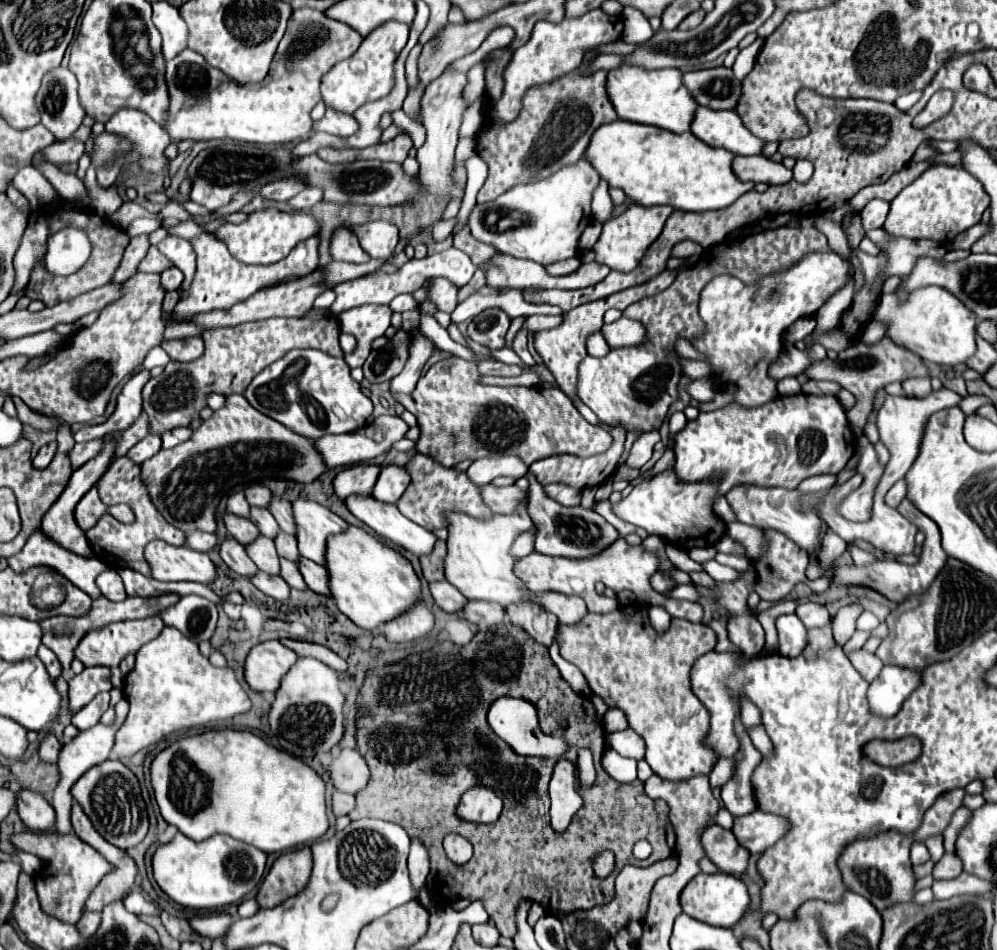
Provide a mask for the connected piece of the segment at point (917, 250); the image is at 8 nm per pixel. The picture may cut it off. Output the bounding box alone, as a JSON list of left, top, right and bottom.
[867,228,947,277]

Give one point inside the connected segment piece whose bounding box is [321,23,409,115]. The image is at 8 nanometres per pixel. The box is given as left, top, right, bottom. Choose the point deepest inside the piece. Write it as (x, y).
(369, 74)

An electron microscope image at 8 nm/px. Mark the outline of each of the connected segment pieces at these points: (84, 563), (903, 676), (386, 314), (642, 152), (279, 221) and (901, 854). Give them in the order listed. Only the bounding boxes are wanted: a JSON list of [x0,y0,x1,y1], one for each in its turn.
[[7,531,107,599],[867,667,921,717],[339,305,391,367],[585,119,755,211],[213,207,321,265],[841,831,915,911]]

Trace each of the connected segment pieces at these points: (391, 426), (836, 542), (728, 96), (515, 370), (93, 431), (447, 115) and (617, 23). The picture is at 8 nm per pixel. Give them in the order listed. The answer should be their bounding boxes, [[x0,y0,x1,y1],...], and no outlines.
[[315,415,409,467],[819,528,847,569],[683,67,741,109],[479,361,521,377],[73,369,149,443],[417,71,467,199],[487,8,623,125]]

